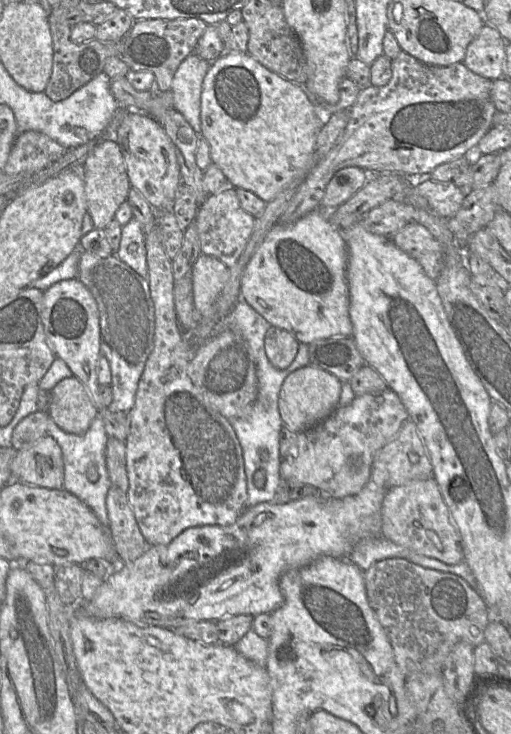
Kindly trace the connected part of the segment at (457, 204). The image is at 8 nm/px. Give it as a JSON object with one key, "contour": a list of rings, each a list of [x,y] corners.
{"contour":[[[429,178],[414,184],[416,191],[424,197],[429,207],[439,216],[448,219],[461,208],[466,190],[452,182],[443,182]]]}

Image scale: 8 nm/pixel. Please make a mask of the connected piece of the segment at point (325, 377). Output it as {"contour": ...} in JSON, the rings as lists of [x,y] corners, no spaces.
{"contour":[[[311,364],[292,372],[280,391],[279,410],[284,426],[301,433],[328,418],[339,406],[342,383],[333,374]]]}

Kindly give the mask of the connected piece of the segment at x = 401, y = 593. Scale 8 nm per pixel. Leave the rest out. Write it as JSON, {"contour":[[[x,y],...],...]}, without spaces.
{"contour":[[[387,558],[364,570],[366,594],[376,617],[387,632],[396,663],[405,675],[440,673],[454,646],[466,642],[476,647],[485,641],[484,631],[490,621],[490,609],[483,597],[462,577],[426,568],[404,558]]]}

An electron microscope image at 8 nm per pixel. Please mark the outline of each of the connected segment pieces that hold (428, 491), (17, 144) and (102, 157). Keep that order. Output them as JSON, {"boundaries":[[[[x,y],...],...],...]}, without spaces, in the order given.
{"boundaries":[[[[433,477],[391,488],[382,503],[381,536],[419,554],[455,564],[464,559],[460,535]]],[[[27,131],[17,136],[3,171],[8,175],[38,173],[59,160],[66,151],[47,135]]],[[[114,140],[100,143],[88,155],[82,169],[77,169],[76,172],[84,180],[87,212],[92,218],[94,227],[104,230],[114,219],[120,205],[127,200],[131,188],[120,146]]]]}

